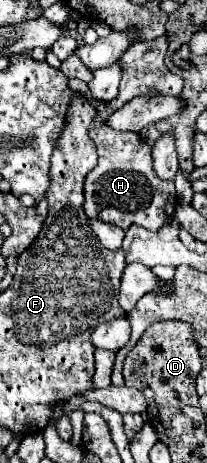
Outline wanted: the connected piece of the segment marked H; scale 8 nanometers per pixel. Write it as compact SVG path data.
M104 123L90 127L90 137L98 149L98 165L84 181L84 211L88 219L100 219L122 227L140 225L148 231L158 231L174 217L176 191L172 181L162 181L152 171L152 149L138 133L118 133Z

